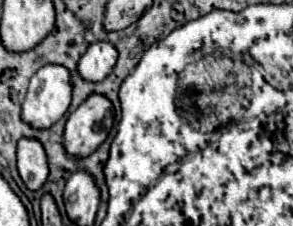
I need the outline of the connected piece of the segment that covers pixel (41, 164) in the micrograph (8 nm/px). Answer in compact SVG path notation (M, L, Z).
M36 139L18 141L18 173L30 191L38 191L48 179L46 153Z

